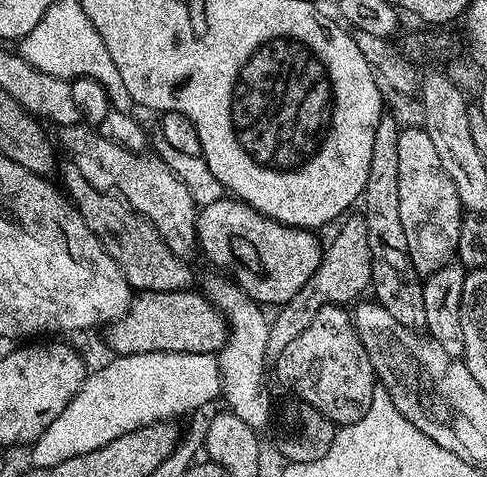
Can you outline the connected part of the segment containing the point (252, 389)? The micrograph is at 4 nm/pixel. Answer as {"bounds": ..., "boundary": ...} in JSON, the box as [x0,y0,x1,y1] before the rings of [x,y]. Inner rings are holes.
{"bounds":[203,278,270,432],"boundary":[[[209,278],[203,287],[203,293],[209,302],[225,318],[229,326],[229,335],[225,347],[216,355],[221,373],[221,398],[228,409],[243,424],[252,430],[261,432],[269,422],[269,386],[265,383],[265,362],[269,358],[267,352],[267,336],[269,335],[270,315],[243,290],[240,284],[234,284],[228,278]]]}

